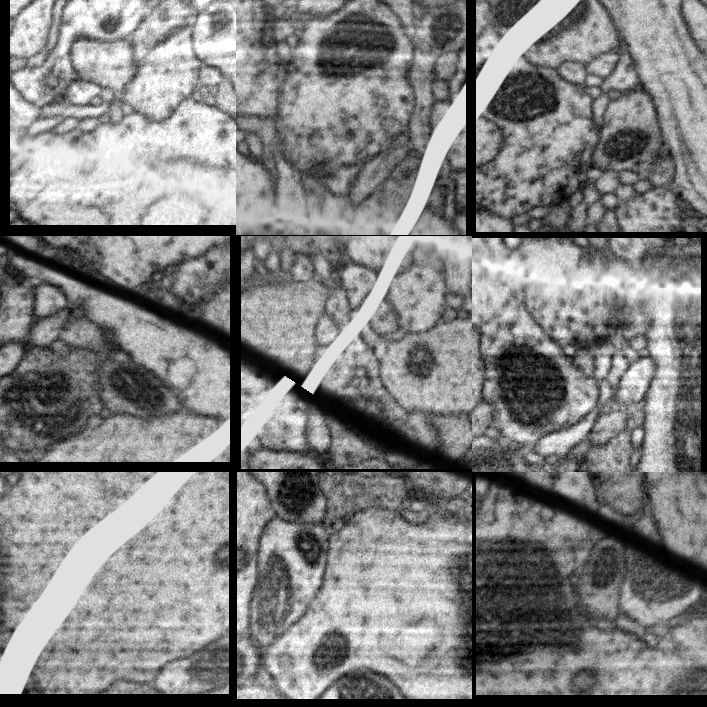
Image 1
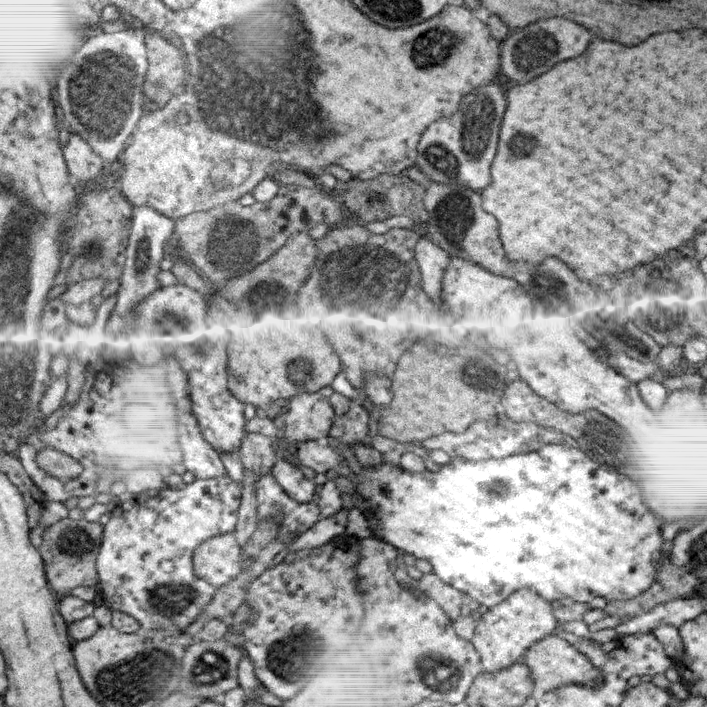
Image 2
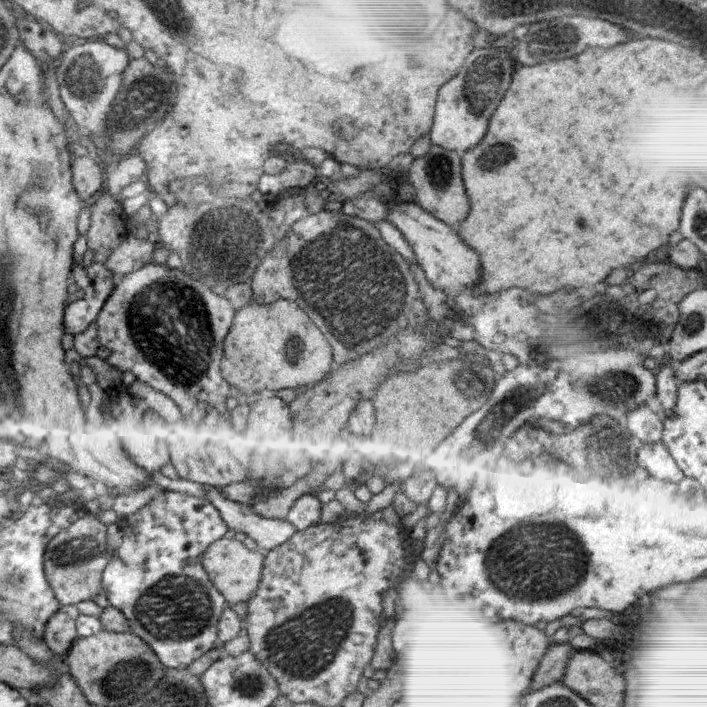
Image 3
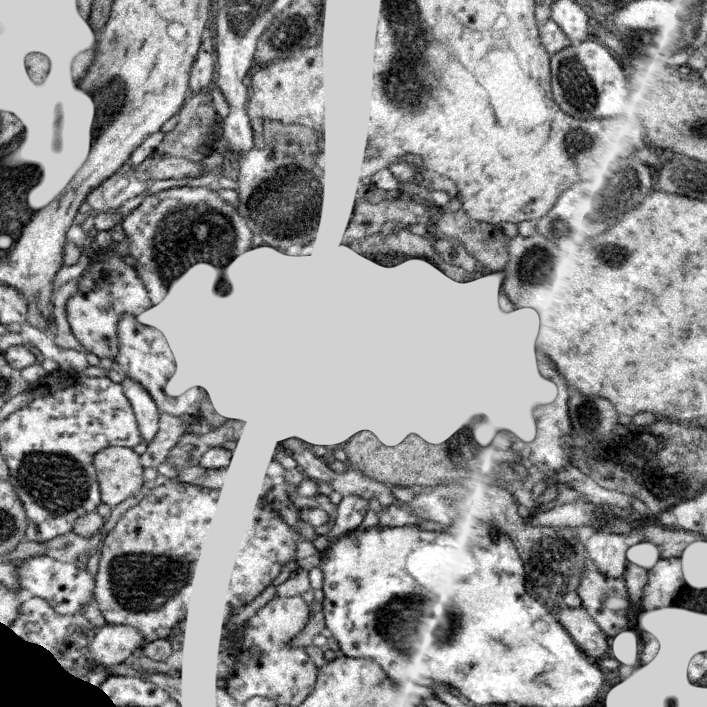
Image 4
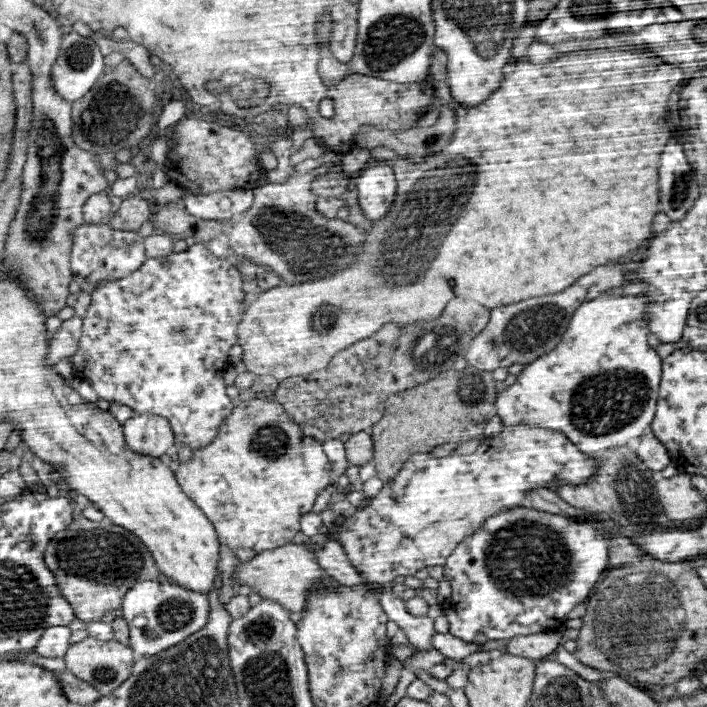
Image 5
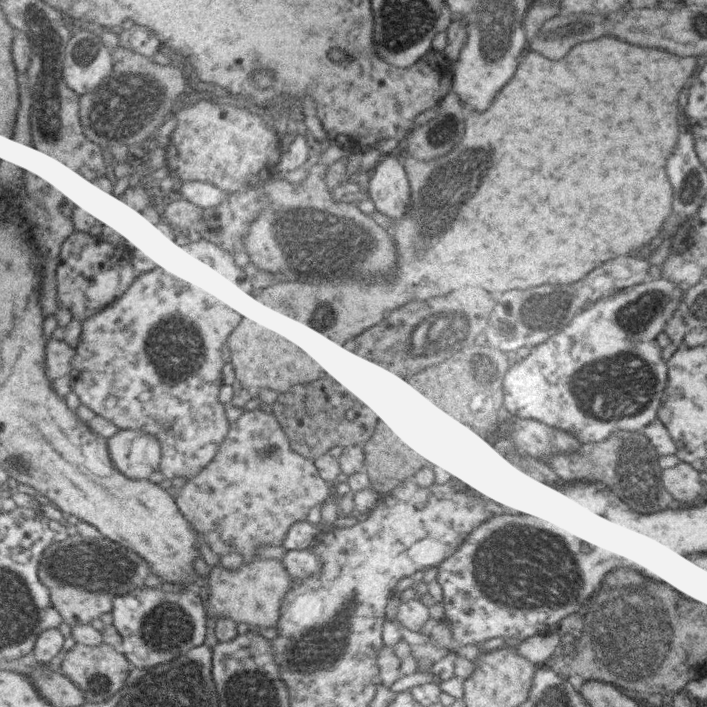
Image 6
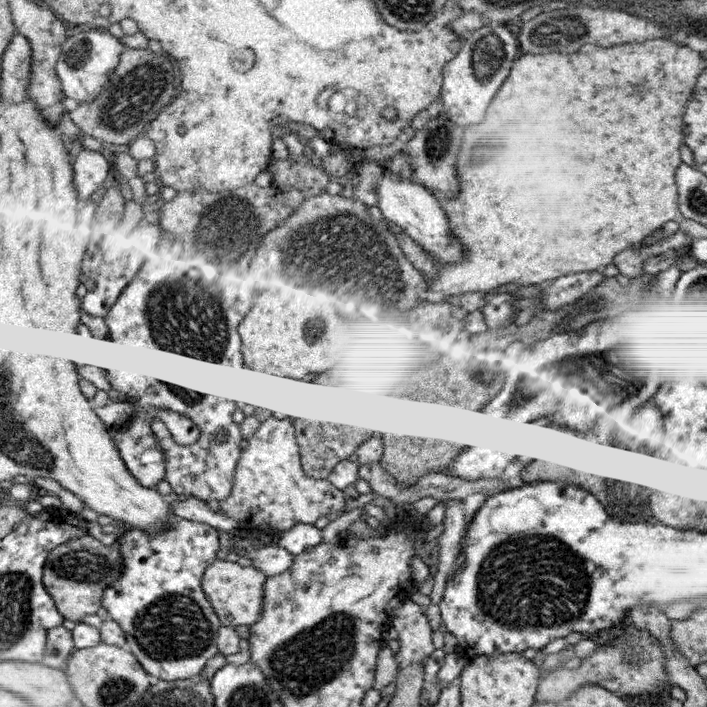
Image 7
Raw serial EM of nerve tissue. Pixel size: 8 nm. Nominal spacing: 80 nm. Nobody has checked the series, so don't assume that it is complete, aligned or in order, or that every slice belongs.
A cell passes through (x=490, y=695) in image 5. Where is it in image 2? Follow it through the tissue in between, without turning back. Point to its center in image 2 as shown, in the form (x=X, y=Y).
(x=506, y=630)

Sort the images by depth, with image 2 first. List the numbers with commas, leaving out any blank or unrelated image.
2, 1, 4, 3, 7, 6, 5

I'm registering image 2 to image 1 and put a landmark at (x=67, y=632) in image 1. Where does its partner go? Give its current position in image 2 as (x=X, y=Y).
(x=677, y=96)

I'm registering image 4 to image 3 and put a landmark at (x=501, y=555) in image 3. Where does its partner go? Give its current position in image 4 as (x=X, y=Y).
(x=389, y=606)

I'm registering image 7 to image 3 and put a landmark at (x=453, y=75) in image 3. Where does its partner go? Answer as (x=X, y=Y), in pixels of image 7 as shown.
(x=458, y=56)

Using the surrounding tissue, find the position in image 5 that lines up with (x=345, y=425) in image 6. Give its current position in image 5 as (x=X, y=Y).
(x=354, y=410)

